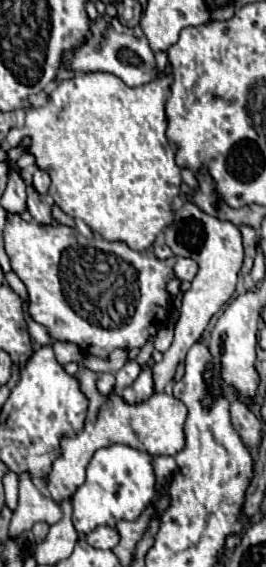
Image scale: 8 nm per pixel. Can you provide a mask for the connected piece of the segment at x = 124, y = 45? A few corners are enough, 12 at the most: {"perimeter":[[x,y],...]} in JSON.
{"perimeter":[[111,18],[99,46],[65,58],[75,72],[109,72],[127,86],[157,78],[143,30]]}

